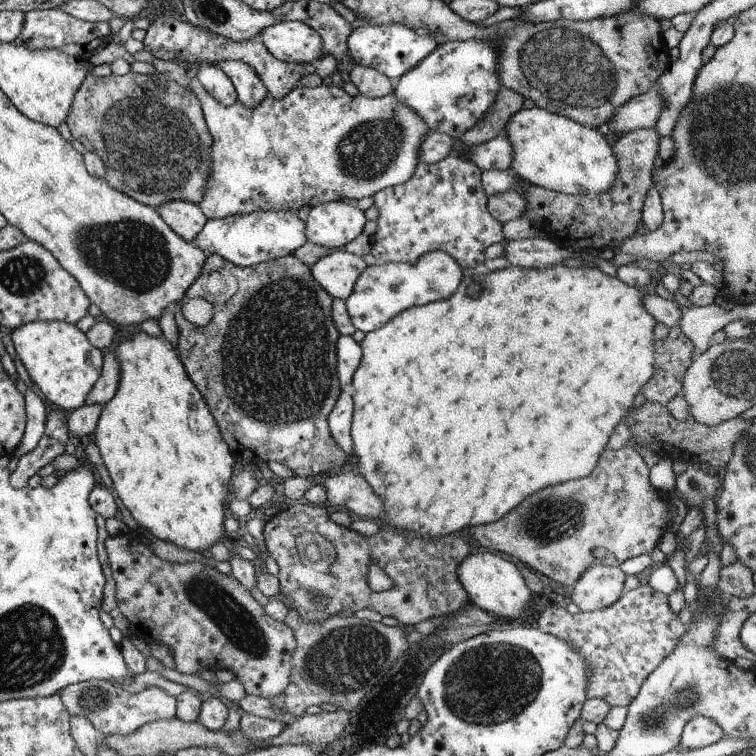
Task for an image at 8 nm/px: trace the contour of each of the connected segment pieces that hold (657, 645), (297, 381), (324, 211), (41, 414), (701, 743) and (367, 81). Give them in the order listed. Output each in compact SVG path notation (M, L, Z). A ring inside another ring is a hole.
M648 585L639 586L638 588L623 592L622 596L609 607L597 610L597 611L579 611L577 614L569 614L567 610L551 604L550 607L546 607L543 612L539 613L537 618L537 629L543 633L550 633L556 638L566 641L578 654L586 661L590 666L591 675L588 679L588 688L586 689L586 699L600 699L603 700L608 706L611 707L627 707L629 702L635 698L641 684L647 679L647 676L651 675L652 671L673 651L673 648L677 645L678 639L684 634L686 626L681 624L679 618L669 609L668 596L661 592L651 589Z
M209 254L205 263L200 269L200 274L196 280L185 290L184 297L177 303L168 306L172 314L175 316L175 323L178 331L177 353L187 377L199 392L199 395L206 403L209 413L214 419L215 425L219 430L220 436L229 448L230 454L235 460L256 463L258 460L262 462L278 462L289 468L293 476L319 479L333 469L339 469L345 463L349 455L345 455L331 439L327 427L327 418L329 412L333 409L337 398L340 396L340 383L336 376L336 341L339 332L336 332L334 323L331 319L330 307L333 298L315 283L311 277L310 268L302 264L292 255L286 255L273 259L268 262L258 263L251 267L237 267L227 260L223 260L218 255ZM193 298L204 299L212 306L211 320L204 326L194 326L190 324L182 316L182 304L187 303Z
M330 201L311 207L304 222L306 240L309 243L335 248L345 245L359 234L366 224L364 212L355 202Z
M35 388L33 390L26 389L22 396L24 397L24 408L26 411L26 424L22 440L18 448L12 452L13 457L17 459L34 450L34 447L39 443L43 435L46 417L48 416L48 411L43 406L43 398Z
M694 717L685 724L678 745L687 751L704 748L724 738L723 732L711 720Z
M353 65L348 74L350 82L362 96L373 99L393 92L393 82L373 68Z

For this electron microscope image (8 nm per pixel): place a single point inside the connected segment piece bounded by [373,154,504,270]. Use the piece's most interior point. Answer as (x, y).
(450, 187)

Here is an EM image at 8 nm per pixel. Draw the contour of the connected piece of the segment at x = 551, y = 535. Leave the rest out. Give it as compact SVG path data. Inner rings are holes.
M631 443L620 449L608 447L597 460L593 471L584 478L557 484L555 487L543 488L523 500L519 506L507 512L496 522L469 527L469 533L477 544L491 552L501 552L513 556L519 562L545 575L553 582L573 586L579 576L593 564L600 563L615 567L627 559L650 555L658 546L661 536L667 531L670 522L667 496L650 486L648 475L650 469L641 459ZM603 548L605 554L599 559L593 552Z

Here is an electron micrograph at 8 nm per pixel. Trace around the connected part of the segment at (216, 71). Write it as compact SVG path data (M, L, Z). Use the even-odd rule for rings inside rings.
M201 63L195 78L203 89L222 106L236 102L236 93L231 80L218 67L211 63Z

